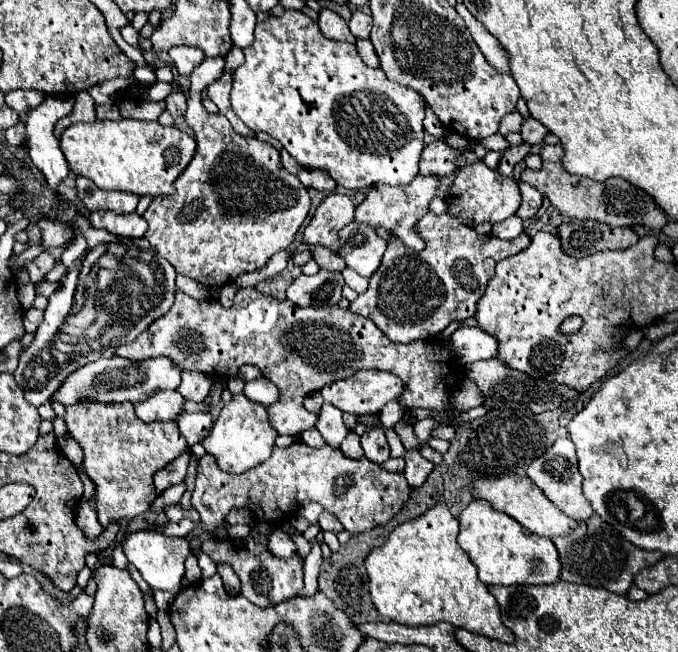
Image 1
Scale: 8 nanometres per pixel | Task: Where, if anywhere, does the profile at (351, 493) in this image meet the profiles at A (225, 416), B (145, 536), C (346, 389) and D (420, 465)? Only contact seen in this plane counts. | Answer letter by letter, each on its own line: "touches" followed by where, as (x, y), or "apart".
A: touches (238, 473)
B: touches (167, 536)
C: apart
D: touches (406, 481)

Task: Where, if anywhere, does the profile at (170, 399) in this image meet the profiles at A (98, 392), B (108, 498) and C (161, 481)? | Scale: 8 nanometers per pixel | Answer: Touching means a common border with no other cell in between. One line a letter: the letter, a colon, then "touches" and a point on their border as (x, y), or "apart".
A: touches (153, 394)
B: touches (152, 421)
C: apart

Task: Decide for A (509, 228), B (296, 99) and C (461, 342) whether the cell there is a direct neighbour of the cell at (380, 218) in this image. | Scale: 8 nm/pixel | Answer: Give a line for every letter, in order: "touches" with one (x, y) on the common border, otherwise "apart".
A: apart
B: touches (394, 186)
C: apart

